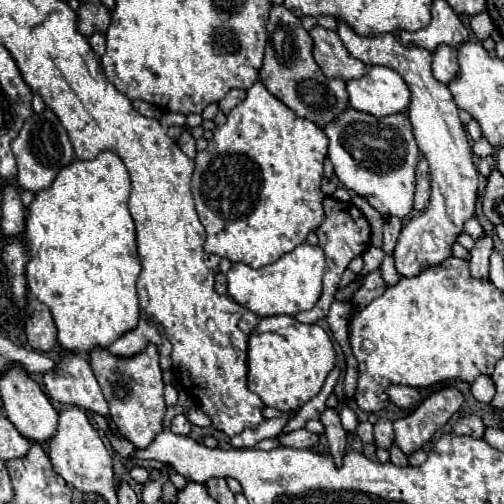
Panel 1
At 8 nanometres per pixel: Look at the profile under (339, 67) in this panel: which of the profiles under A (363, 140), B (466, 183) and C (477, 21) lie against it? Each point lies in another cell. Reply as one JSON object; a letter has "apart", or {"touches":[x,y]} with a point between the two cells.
{"A":"apart","B":{"touches":[349,52]},"C":"apart"}

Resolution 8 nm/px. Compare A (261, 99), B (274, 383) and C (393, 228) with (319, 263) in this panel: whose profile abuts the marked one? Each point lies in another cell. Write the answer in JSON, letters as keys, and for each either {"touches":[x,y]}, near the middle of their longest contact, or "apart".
{"A":{"touches":[268,263]},"B":{"touches":[278,314]},"C":"apart"}

